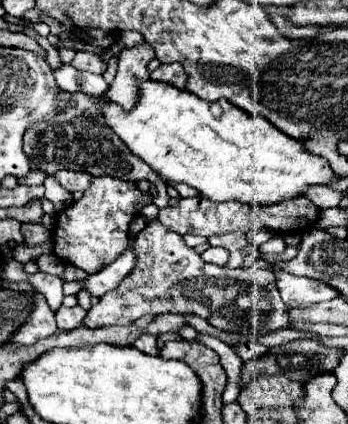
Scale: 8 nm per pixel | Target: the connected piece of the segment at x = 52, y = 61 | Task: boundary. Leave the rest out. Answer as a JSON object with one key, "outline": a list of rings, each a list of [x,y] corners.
{"outline":[[[25,27],[22,32],[34,38],[39,43],[39,45],[47,52],[47,61],[49,62],[49,65],[51,66],[51,68],[53,68],[53,70],[61,68],[63,64],[60,60],[59,53],[49,43],[47,37],[38,35],[37,33],[35,33],[34,29],[30,27]]]}

